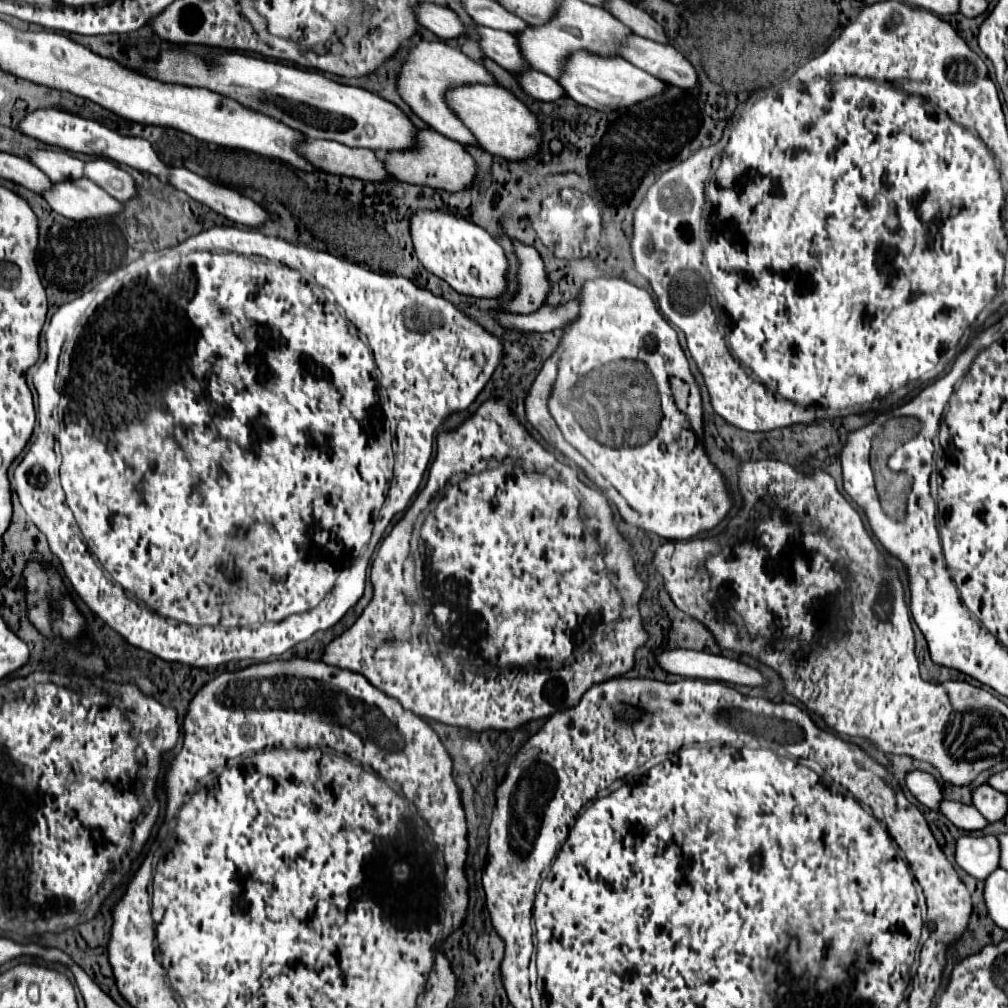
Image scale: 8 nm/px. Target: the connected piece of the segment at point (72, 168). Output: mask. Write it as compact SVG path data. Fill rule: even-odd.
M30 151L30 161L42 169L52 183L84 177L84 161L68 151Z

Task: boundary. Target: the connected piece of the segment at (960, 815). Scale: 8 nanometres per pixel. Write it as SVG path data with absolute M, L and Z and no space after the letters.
M942 801L940 811L960 829L964 831L980 831L988 825L984 821L984 815L976 811L974 805L964 805L964 803L954 803L954 801Z

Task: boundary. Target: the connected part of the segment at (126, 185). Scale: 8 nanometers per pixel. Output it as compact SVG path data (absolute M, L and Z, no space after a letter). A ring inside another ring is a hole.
M94 159L86 163L86 177L108 191L118 201L130 201L136 197L138 189L130 173L120 169L116 163L108 159Z

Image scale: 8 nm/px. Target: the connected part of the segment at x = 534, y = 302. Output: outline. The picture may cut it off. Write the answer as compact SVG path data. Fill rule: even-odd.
M514 241L514 249L520 259L520 291L506 305L506 311L526 315L538 311L544 305L550 291L550 283L548 283L544 261L534 247Z

